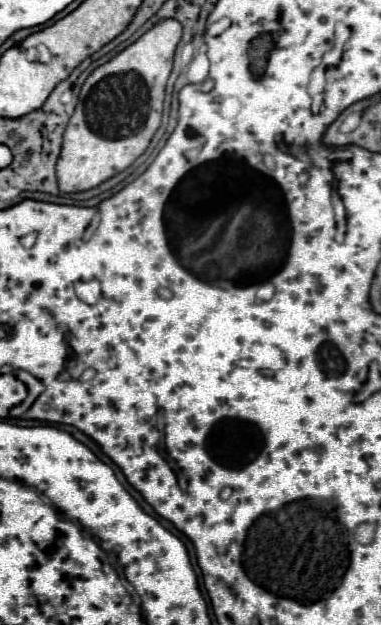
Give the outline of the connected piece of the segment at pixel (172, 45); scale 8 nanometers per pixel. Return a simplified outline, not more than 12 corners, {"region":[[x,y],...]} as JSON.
{"region":[[159,21],[85,81],[63,193],[125,171],[161,125],[181,23]]}

